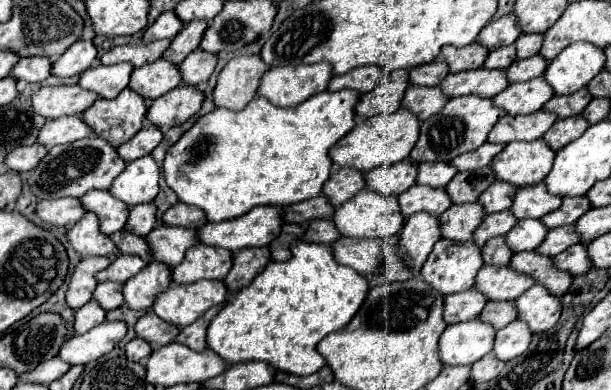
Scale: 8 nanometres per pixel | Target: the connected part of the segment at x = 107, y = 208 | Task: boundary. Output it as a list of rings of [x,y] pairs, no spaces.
[[[110,190],[104,192],[86,192],[86,196],[82,198],[82,204],[88,212],[96,212],[100,218],[100,230],[106,234],[118,232],[120,228],[124,228],[126,220],[128,220],[128,212],[130,208],[122,202],[116,200]]]

